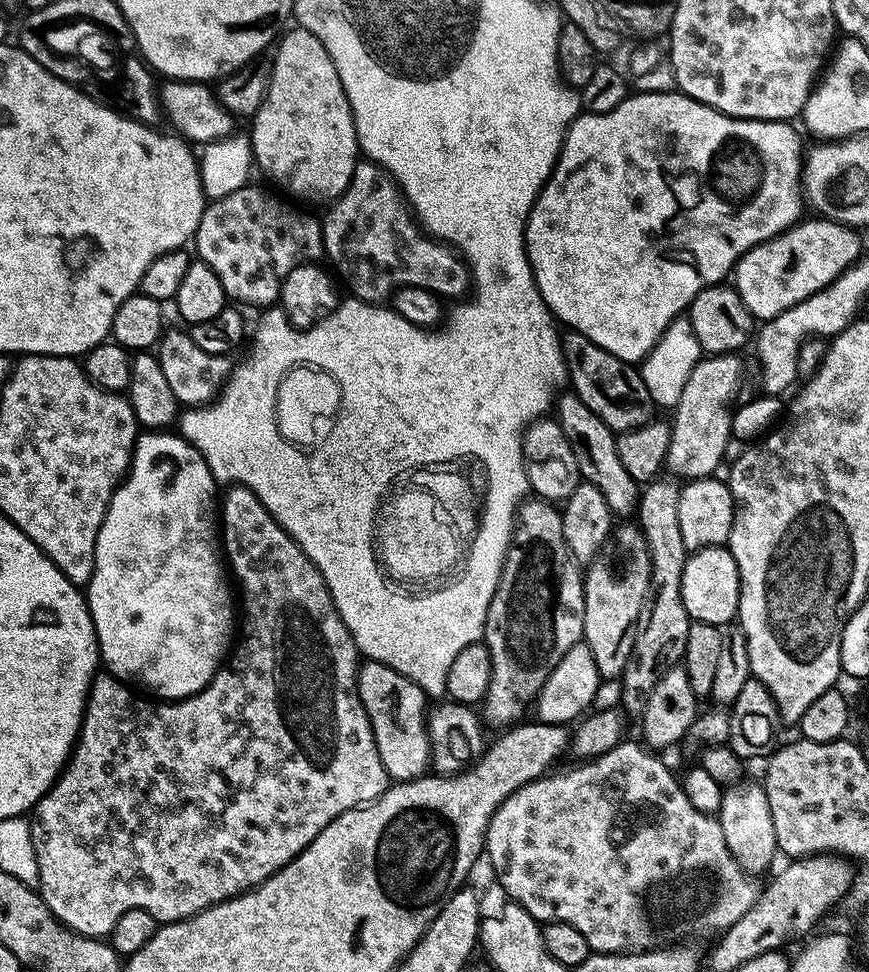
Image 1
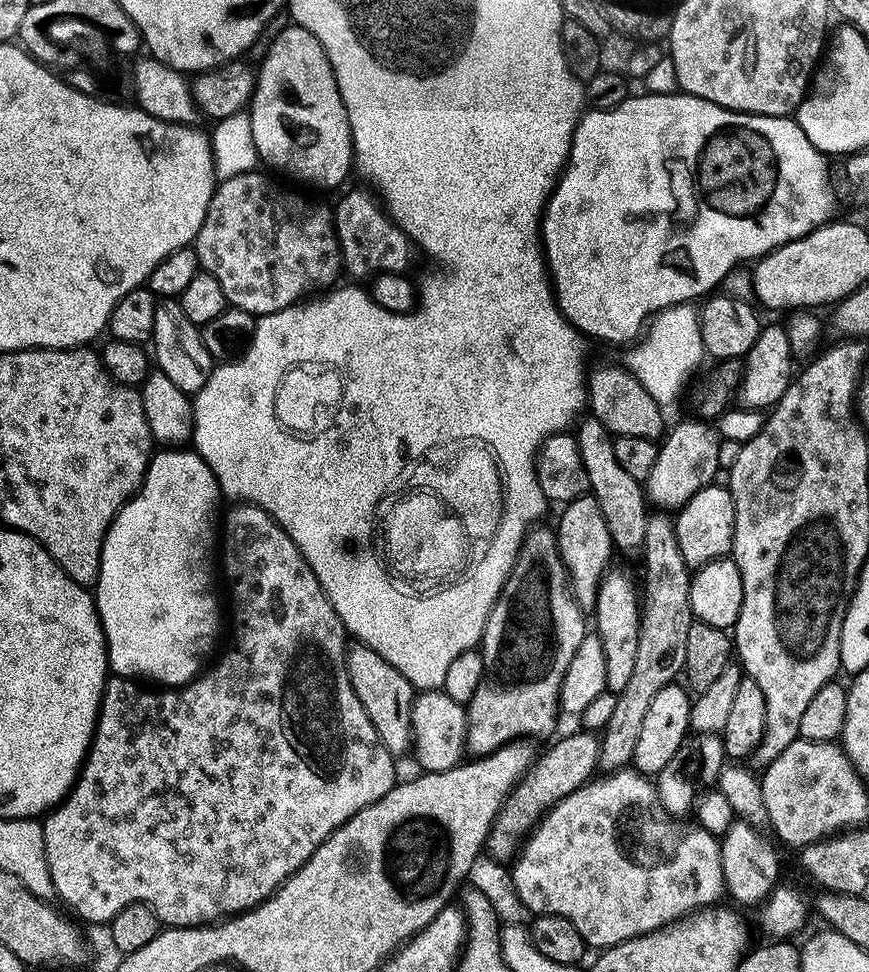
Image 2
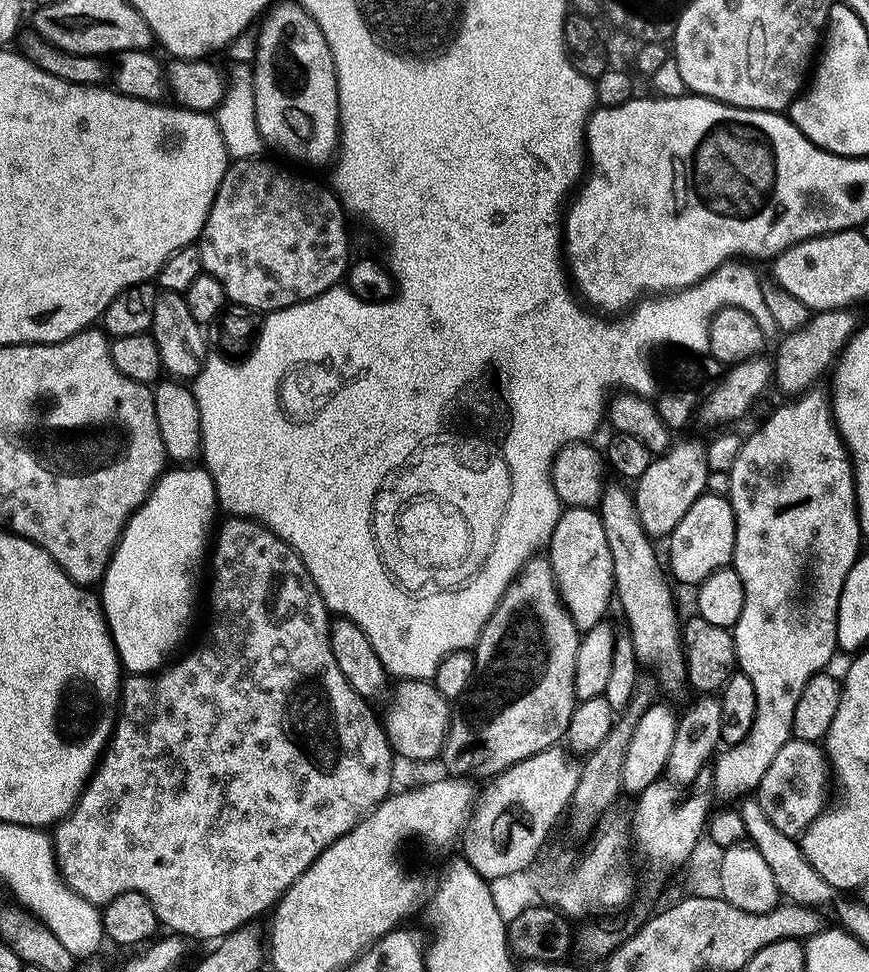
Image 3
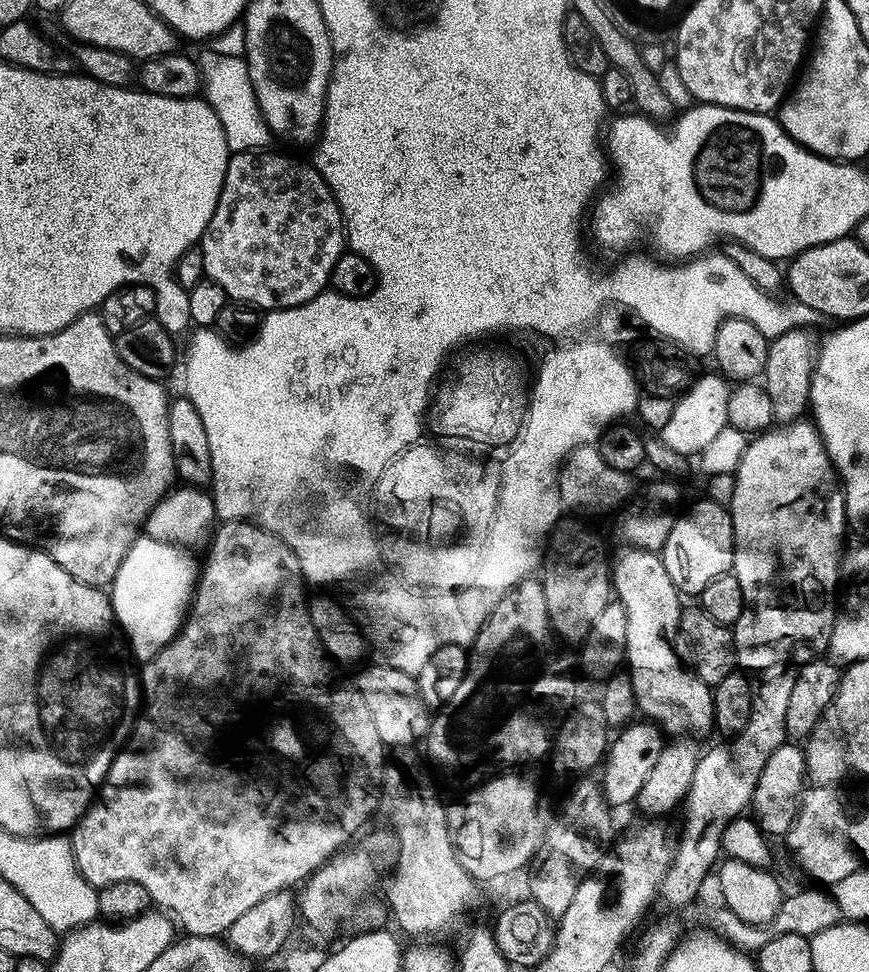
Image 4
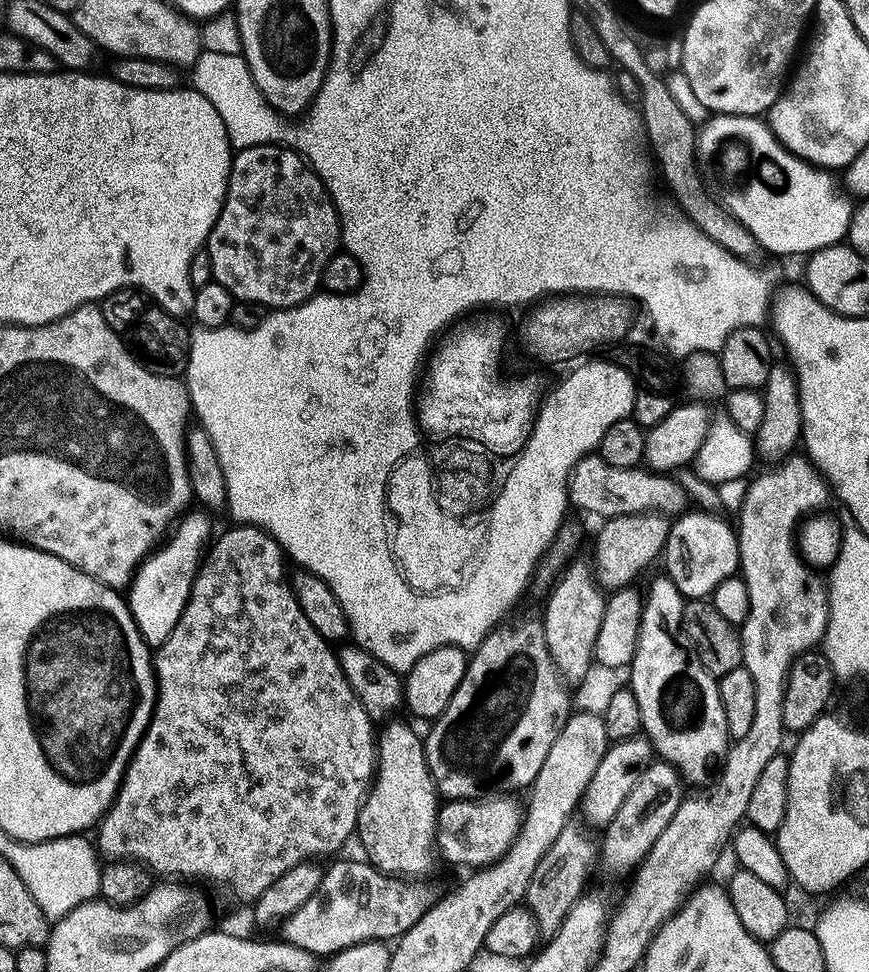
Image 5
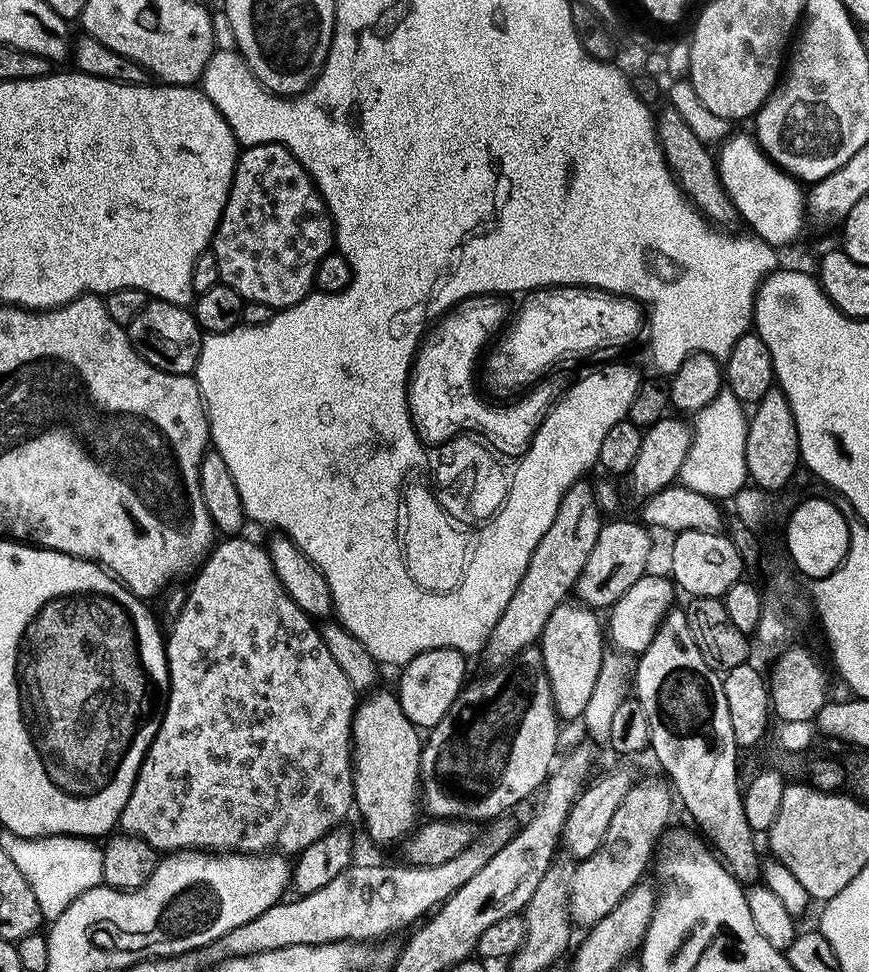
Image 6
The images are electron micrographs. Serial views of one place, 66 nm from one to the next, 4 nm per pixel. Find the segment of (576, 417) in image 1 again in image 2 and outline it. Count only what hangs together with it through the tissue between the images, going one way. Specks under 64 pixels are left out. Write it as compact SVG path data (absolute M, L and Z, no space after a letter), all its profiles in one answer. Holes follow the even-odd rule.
M591 414L585 415L575 425L574 437L581 454L582 466L588 475L590 495L598 502L602 518L606 518L606 530L610 530L613 545L619 551L621 548L624 552L639 553L644 546L646 522L650 515L645 485L639 480L630 478L630 474L626 474L626 470L618 466L618 458L614 458L613 437L609 435L606 426Z

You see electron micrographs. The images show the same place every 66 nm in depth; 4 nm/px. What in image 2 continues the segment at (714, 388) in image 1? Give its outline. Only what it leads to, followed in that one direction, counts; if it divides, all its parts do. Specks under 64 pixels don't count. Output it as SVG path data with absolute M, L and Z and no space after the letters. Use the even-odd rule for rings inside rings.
M684 420L667 431L659 445L658 458L644 481L645 497L653 507L665 511L678 510L720 472L718 450L721 436L715 427L698 420Z

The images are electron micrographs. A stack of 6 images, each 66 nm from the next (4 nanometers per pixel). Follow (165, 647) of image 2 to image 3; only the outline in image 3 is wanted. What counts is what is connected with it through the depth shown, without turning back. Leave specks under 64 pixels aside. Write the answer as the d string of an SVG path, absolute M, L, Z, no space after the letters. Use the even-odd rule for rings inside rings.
M172 466L167 472L168 469L152 485L139 508L128 517L99 585L98 599L104 617L108 619L108 629L120 659L120 667L128 674L152 674L163 669L169 659L167 656L183 642L188 623L192 620L192 607L196 604L200 567L203 564L205 567L210 552L212 519L218 513L216 487L207 468Z

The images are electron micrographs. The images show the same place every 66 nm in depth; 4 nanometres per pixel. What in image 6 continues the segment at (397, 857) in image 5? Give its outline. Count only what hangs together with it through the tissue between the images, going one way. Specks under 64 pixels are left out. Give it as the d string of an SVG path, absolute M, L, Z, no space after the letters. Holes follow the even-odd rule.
M369 691L352 715L352 794L369 838L376 844L392 844L403 841L418 824L422 732L402 714L395 691L380 691Z

